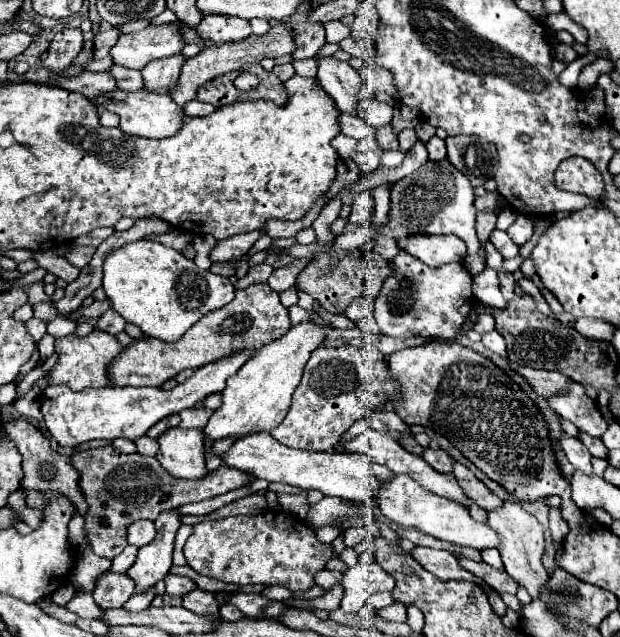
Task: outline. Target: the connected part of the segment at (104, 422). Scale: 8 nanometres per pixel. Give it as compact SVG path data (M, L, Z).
M242 350L242 354L232 354L230 358L222 358L222 362L212 362L210 366L202 366L202 370L194 372L184 384L178 384L172 390L160 388L120 388L120 386L106 386L106 388L86 388L80 392L70 390L66 384L48 386L42 392L40 410L44 414L46 426L52 438L60 446L78 446L82 442L90 442L96 438L114 440L114 438L128 438L138 440L144 436L156 422L166 416L180 414L186 408L192 408L198 400L210 396L212 392L222 392L226 380L238 372L238 368L252 356L252 350Z

